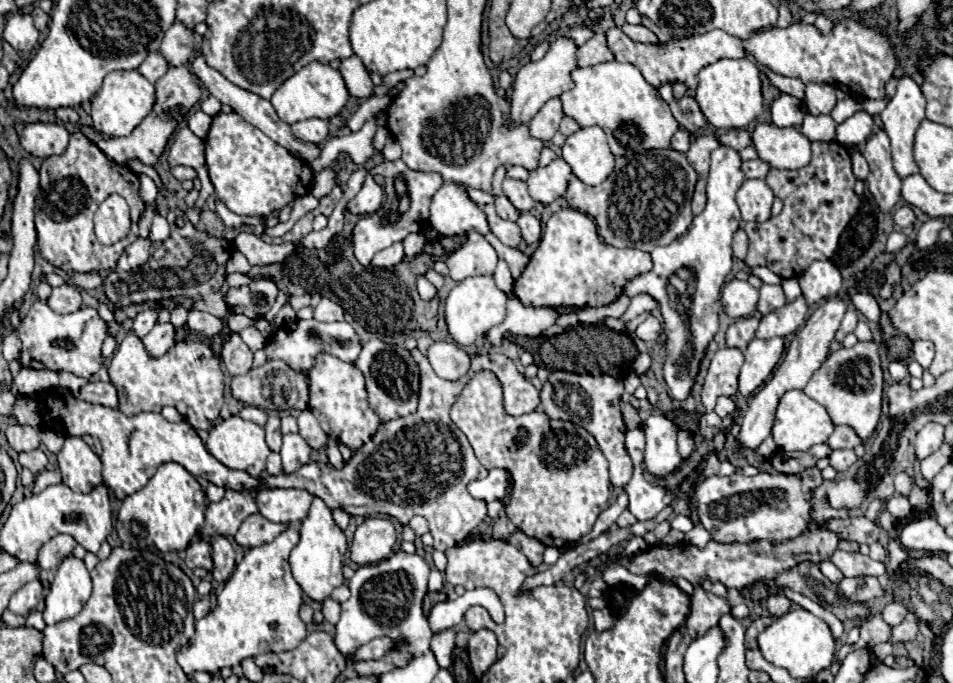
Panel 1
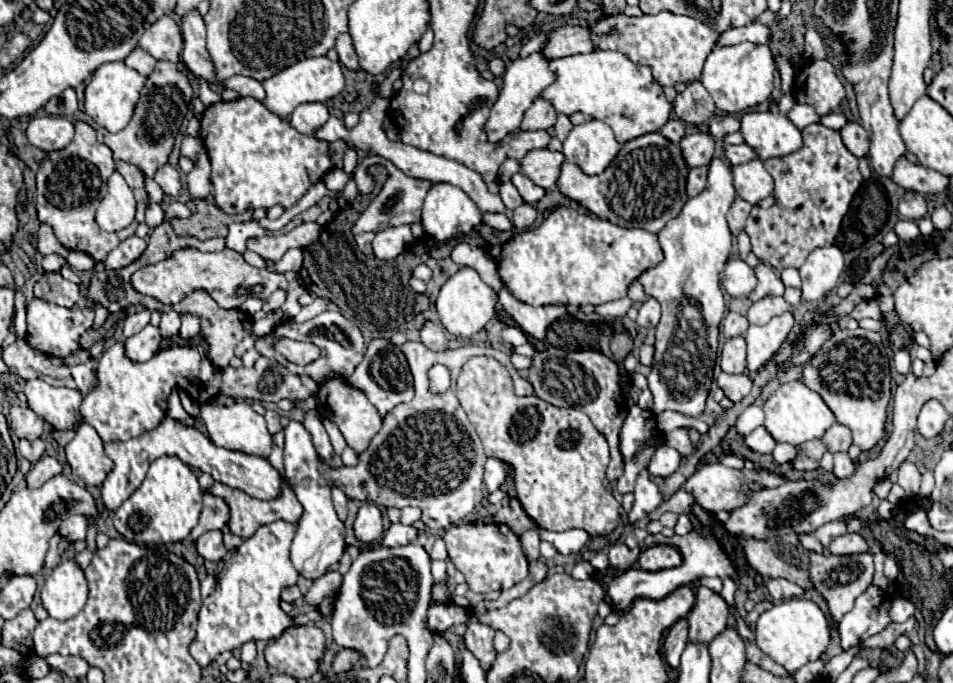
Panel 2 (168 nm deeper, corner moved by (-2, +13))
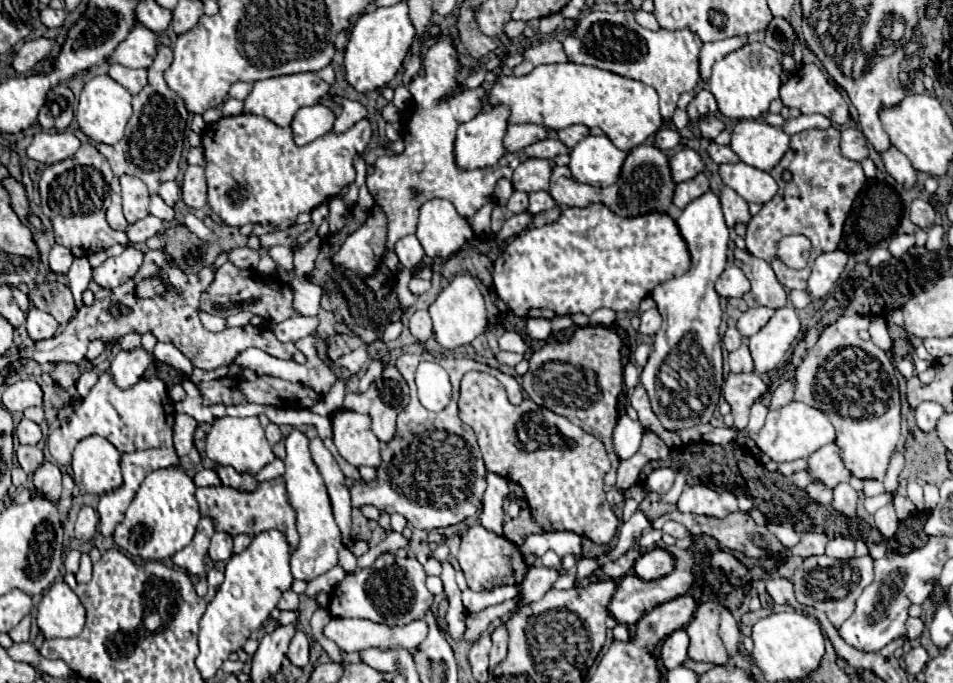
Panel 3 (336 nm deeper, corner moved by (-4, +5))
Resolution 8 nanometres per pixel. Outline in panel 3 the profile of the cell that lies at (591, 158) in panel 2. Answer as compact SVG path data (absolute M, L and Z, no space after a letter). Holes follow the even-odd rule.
M588 135L572 147L568 167L580 183L608 187L618 179L624 159L626 153L606 135Z

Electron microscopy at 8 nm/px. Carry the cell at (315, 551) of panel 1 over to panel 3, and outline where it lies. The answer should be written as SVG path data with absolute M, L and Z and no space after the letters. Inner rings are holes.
M294 429L286 437L286 453L288 455L284 459L284 463L286 463L284 481L286 481L290 505L298 513L296 521L298 521L298 533L300 533L300 543L290 555L290 567L292 567L294 579L310 581L310 579L330 571L338 563L338 551L342 547L342 541L340 541L336 521L332 517L332 507L330 507L330 499L326 493L326 485L320 477L316 463L310 457L310 451L308 451L308 437L302 431Z

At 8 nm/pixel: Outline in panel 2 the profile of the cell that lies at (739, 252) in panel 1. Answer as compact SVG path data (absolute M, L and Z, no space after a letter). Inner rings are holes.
M740 197L734 199L734 203L732 203L732 207L730 207L728 215L726 215L728 225L730 225L730 231L732 231L734 235L738 235L738 231L744 229L744 223L746 223L746 219L748 219L748 215L750 215L750 209L752 209L752 205L750 205L748 201L744 201L744 199L740 199Z

